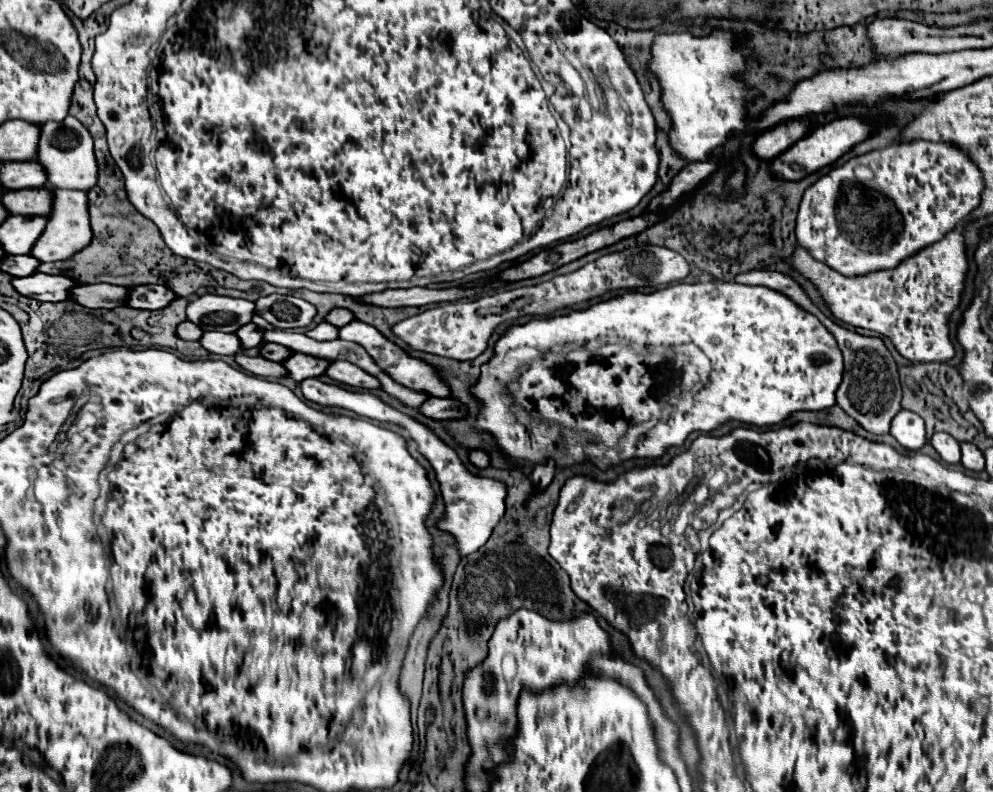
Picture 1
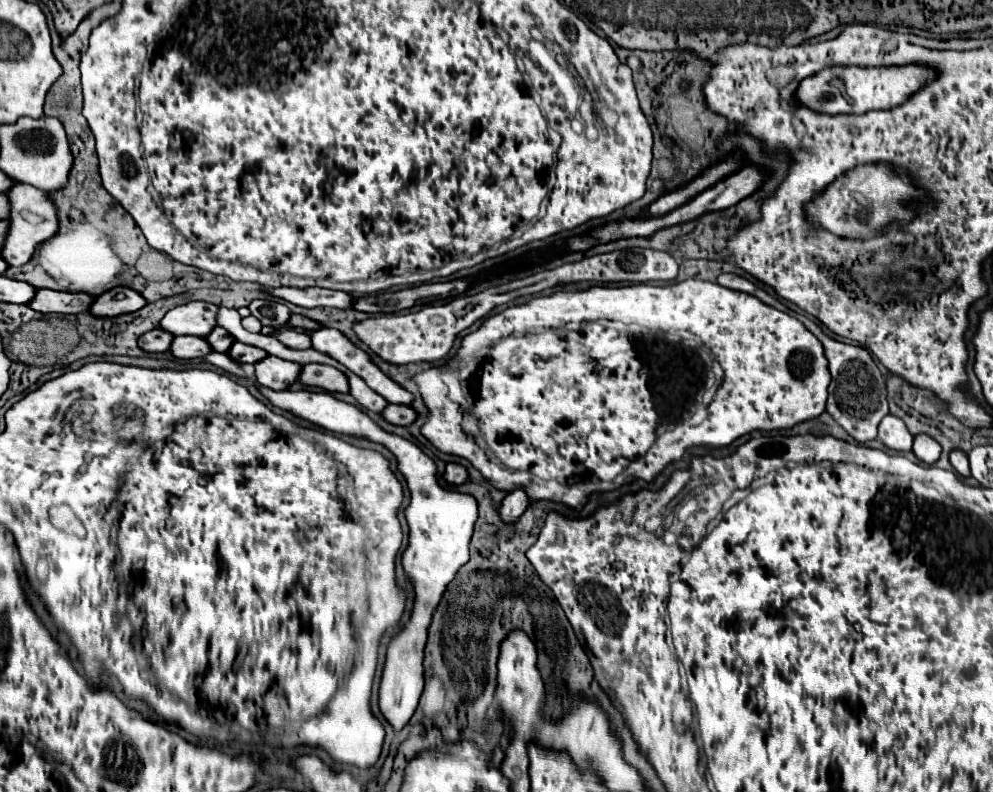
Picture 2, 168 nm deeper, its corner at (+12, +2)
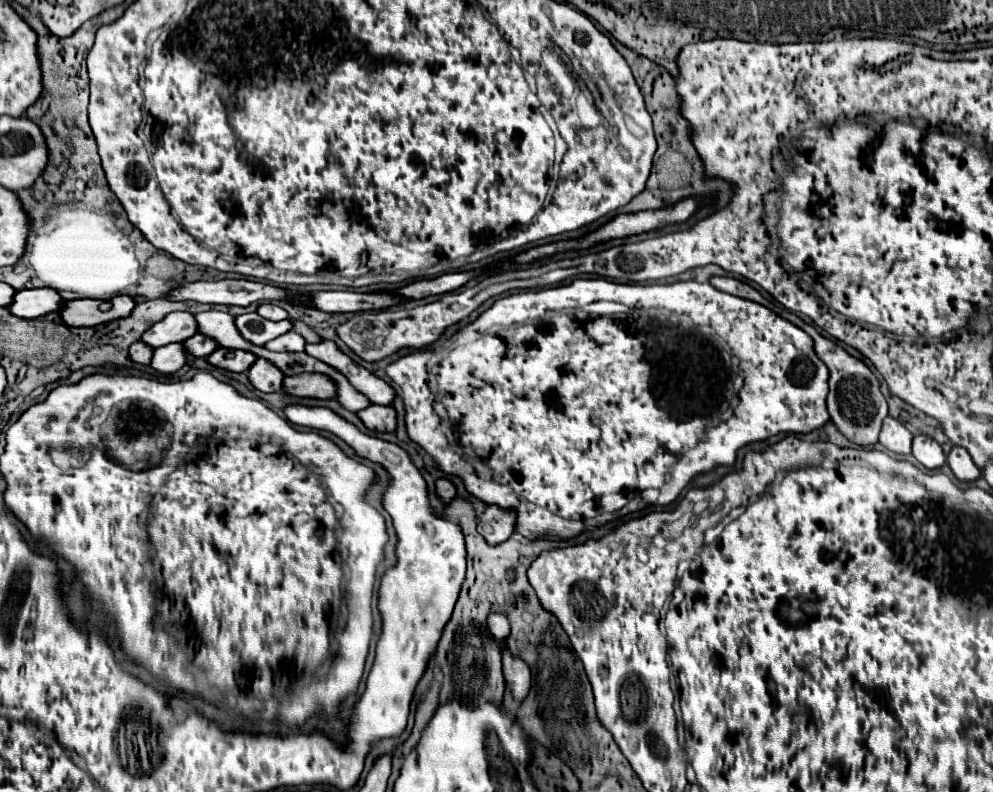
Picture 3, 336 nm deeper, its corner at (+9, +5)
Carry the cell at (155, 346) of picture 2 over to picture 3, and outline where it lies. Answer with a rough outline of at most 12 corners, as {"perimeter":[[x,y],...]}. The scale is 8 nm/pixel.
{"perimeter":[[135,342],[129,348],[129,356],[133,362],[149,364],[153,358],[153,348]]}

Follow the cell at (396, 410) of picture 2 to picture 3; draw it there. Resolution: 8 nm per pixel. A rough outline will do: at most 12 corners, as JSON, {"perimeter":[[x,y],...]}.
{"perimeter":[[369,406],[359,418],[369,430],[395,432],[393,406]]}

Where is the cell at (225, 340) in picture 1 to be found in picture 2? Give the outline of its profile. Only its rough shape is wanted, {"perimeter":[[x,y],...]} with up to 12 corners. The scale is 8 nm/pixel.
{"perimeter":[[202,337],[172,339],[170,353],[178,359],[196,359],[212,349]]}

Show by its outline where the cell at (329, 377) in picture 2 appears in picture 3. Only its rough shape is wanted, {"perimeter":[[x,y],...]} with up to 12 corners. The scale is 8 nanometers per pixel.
{"perimeter":[[319,372],[283,380],[303,398],[335,398],[335,382]]}

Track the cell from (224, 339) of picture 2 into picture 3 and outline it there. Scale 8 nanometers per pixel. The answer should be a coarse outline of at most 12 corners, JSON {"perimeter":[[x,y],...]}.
{"perimeter":[[201,332],[185,340],[191,356],[209,356],[215,340]]}

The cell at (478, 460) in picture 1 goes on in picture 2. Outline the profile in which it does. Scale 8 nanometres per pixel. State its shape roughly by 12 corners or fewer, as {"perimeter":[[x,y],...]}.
{"perimeter":[[448,463],[444,481],[460,485],[468,479],[468,473],[458,463]]}

